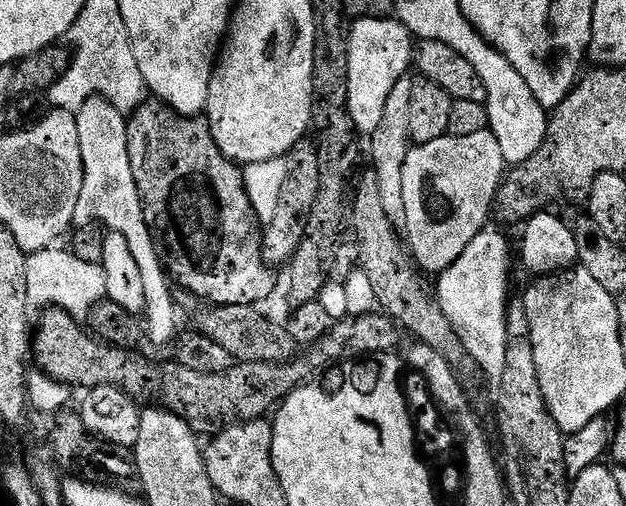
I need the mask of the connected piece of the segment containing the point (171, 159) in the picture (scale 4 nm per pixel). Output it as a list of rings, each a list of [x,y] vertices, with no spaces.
[[[146,99],[137,110],[129,114],[128,163],[132,163],[132,179],[136,179],[136,191],[140,191],[146,225],[156,234],[164,254],[167,274],[173,282],[187,289],[211,306],[257,306],[274,293],[275,270],[262,258],[262,229],[254,213],[242,169],[230,161],[216,147],[212,139],[210,122],[205,116],[185,117],[157,99]]]

